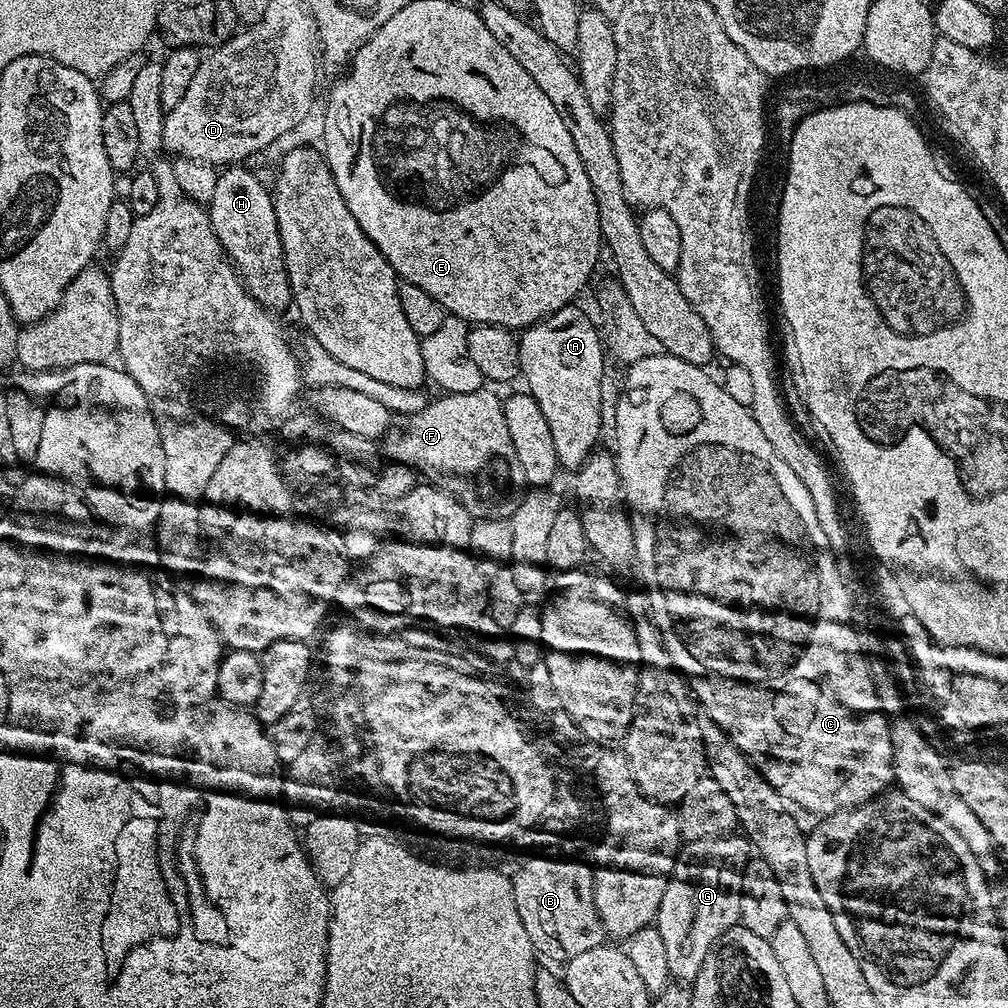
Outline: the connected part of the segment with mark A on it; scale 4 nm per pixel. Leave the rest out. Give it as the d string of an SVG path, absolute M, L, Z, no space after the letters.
M569 306L560 308L558 311L552 312L551 315L538 321L538 323L523 329L518 336L520 341L520 376L522 380L528 383L528 385L526 385L528 395L534 398L534 402L538 402L538 406L542 406L542 414L546 417L546 422L550 425L550 434L554 438L554 450L558 454L560 468L564 470L566 470L566 468L579 470L586 463L588 457L597 451L598 445L596 445L596 443L600 440L600 423L604 420L604 412L600 407L604 404L604 352L606 356L606 344L602 339L601 329L599 332L599 330L596 329L595 322L592 321L582 309L576 307L577 306Z

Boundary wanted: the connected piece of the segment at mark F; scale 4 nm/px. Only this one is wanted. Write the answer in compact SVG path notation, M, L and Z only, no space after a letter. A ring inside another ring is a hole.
M481 390L474 393L454 393L439 395L438 400L433 399L420 412L416 412L407 417L407 422L398 432L391 431L385 435L382 442L382 452L388 456L389 461L410 466L423 479L426 479L435 488L440 488L443 492L453 496L457 502L466 510L468 516L474 520L508 520L513 516L514 511L518 510L518 506L524 500L526 495L525 476L522 474L521 463L518 462L518 456L514 451L514 444L510 440L510 432L506 427L506 418L503 406L503 399L497 397L492 392Z

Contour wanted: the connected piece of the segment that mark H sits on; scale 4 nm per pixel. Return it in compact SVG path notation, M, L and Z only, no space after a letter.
M228 166L217 175L214 182L214 198L206 206L206 211L214 234L224 248L232 267L236 269L244 288L253 299L273 314L280 314L284 307L292 304L292 291L286 274L286 262L282 254L282 238L278 234L278 218L274 214L274 202L269 185L263 184L248 166Z

